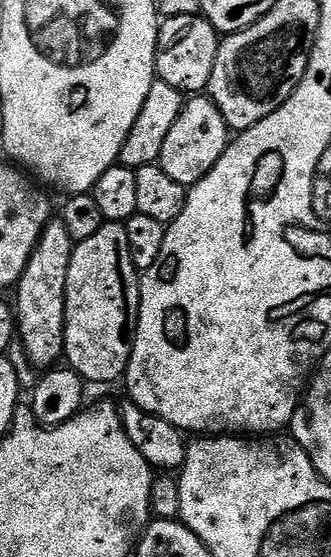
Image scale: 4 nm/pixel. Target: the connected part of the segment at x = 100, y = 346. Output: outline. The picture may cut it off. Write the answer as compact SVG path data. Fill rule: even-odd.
M105 222L94 237L86 237L72 249L64 306L63 358L67 366L89 384L123 380L139 312L140 275L130 257L124 223Z

